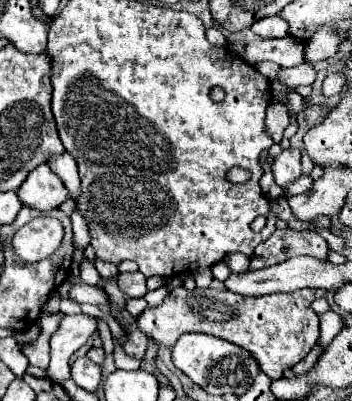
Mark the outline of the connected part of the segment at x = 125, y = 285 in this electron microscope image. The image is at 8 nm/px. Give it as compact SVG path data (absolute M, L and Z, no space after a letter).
M137 270L137 272L125 272L119 274L119 288L127 298L143 298L147 294L145 288L145 276Z

